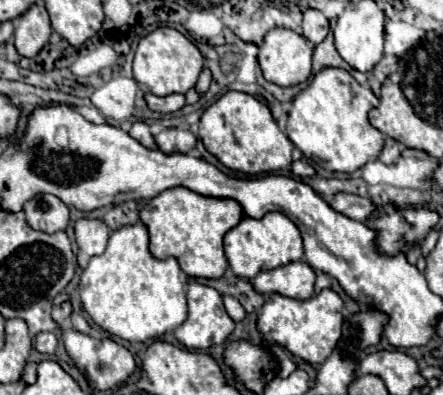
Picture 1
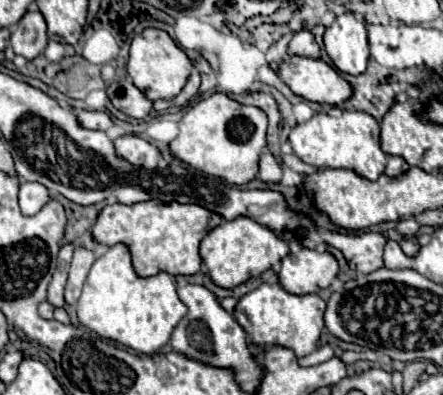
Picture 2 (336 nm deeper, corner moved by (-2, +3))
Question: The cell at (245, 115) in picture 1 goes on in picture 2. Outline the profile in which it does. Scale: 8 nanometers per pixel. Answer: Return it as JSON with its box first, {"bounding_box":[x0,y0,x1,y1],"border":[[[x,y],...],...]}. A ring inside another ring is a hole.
{"bounding_box":[170,93,268,185],"border":[[[214,93],[188,109],[170,149],[174,157],[206,175],[220,177],[232,185],[244,185],[258,177],[260,153],[266,147],[266,127],[268,119],[262,109],[242,105],[224,93]]]}

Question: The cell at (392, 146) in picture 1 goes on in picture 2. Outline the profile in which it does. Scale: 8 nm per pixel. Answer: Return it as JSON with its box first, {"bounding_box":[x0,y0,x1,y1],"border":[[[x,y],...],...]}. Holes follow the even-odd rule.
{"bounding_box":[386,155,408,177],"border":[[[390,155],[388,157],[388,165],[386,165],[386,175],[388,177],[396,177],[396,175],[400,175],[400,173],[404,173],[408,169],[408,163],[402,159],[402,157],[398,157],[398,155]]]}

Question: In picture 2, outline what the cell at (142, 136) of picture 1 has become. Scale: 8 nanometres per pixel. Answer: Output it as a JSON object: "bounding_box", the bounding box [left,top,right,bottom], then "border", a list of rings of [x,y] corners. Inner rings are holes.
{"bounding_box":[78,111,114,131],"border":[[[78,111],[78,119],[86,129],[94,129],[94,131],[106,131],[114,127],[110,115],[100,111]]]}

